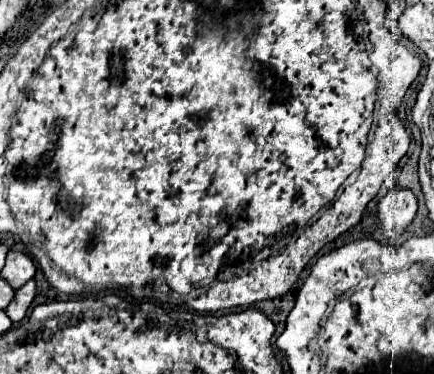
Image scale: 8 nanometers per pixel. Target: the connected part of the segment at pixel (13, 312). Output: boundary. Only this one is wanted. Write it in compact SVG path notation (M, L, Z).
M31 279L29 283L25 283L21 289L17 289L17 295L15 295L15 299L11 301L11 307L5 309L13 323L19 323L19 321L25 319L27 309L29 309L29 305L31 305L31 301L35 299L35 295L37 295L37 283L35 283L33 279Z

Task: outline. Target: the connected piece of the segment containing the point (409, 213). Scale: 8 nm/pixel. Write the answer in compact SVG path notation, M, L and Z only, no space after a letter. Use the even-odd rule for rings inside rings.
M395 187L380 199L376 213L385 235L393 241L411 223L417 213L417 197L403 187Z

